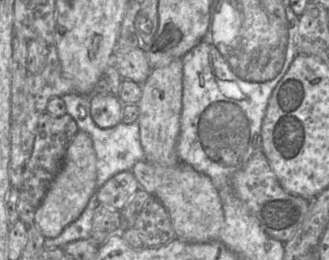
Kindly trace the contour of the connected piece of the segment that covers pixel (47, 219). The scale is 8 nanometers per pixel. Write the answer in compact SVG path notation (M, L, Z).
M79 130L72 139L63 166L36 208L34 223L45 238L55 238L83 212L93 194L97 179L96 153L89 134Z

